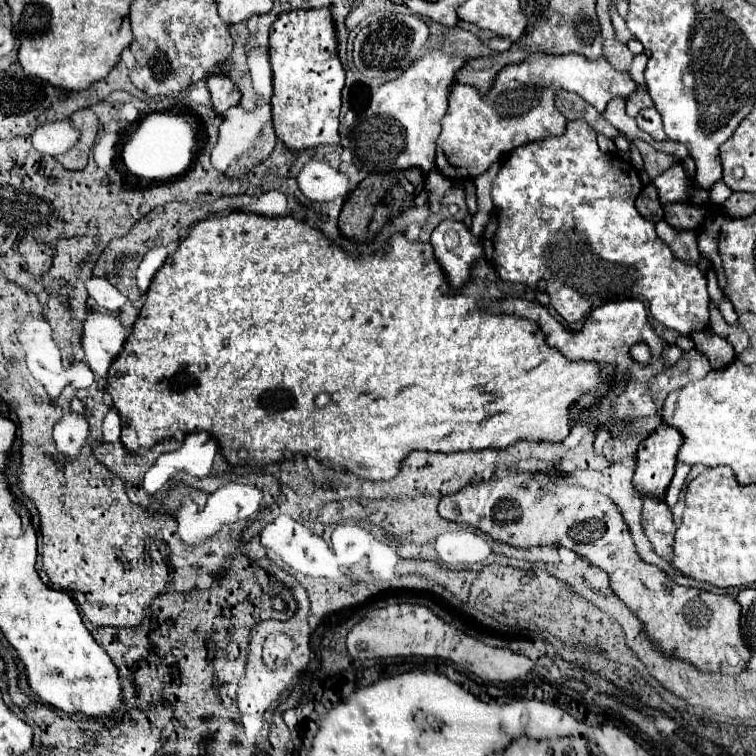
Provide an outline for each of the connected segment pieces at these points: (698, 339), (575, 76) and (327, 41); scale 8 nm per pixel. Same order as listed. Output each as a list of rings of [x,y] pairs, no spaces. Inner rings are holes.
[[[706,328],[706,330],[700,330],[700,332],[692,332],[690,338],[694,340],[696,348],[698,348],[702,354],[708,356],[712,368],[716,368],[716,370],[718,370],[718,368],[726,368],[726,366],[734,360],[734,350],[732,350],[732,346],[730,346],[724,338],[716,336],[712,330]]]
[[[532,54],[532,58],[522,64],[504,66],[484,96],[480,90],[474,90],[474,86],[454,84],[450,86],[450,106],[442,120],[442,134],[438,138],[436,170],[450,180],[466,180],[484,174],[492,162],[526,142],[562,134],[566,118],[554,106],[556,90],[576,92],[602,113],[614,96],[626,98],[634,88],[636,84],[630,76],[616,72],[604,56],[590,62],[578,54]]]
[[[326,8],[292,10],[280,14],[270,28],[270,66],[274,74],[272,122],[278,140],[288,150],[308,150],[324,144],[340,144],[338,114],[344,68],[336,54],[334,20]]]

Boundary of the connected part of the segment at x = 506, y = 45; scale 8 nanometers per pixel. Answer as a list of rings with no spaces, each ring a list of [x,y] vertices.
[[[496,36],[496,38],[488,40],[488,42],[486,42],[486,46],[488,46],[488,48],[492,48],[494,52],[506,52],[506,50],[510,50],[512,40],[510,40],[510,38],[500,38],[500,36]]]

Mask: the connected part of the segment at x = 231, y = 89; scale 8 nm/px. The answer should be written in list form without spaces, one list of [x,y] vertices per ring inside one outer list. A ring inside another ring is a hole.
[[[208,76],[208,90],[212,96],[212,110],[218,114],[224,114],[230,106],[236,106],[240,102],[238,88],[226,78],[226,76]]]

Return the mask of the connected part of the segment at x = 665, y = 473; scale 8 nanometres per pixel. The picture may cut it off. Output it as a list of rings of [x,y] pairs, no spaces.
[[[660,426],[638,448],[634,488],[646,498],[664,498],[674,476],[676,452],[682,444],[678,430]]]

